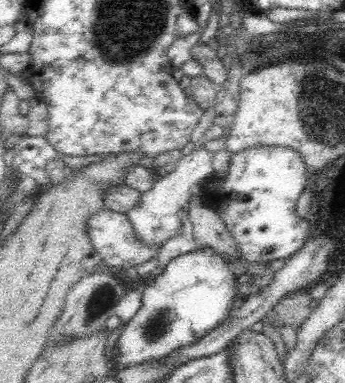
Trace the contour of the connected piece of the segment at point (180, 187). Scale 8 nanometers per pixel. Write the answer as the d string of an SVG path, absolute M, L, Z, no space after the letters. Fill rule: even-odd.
M197 146L189 155L182 156L175 164L175 169L170 173L160 173L154 179L153 186L141 193L126 216L133 226L136 238L148 246L160 247L165 241L182 233L182 218L187 213L189 206L188 190L208 180L212 174L213 155Z

